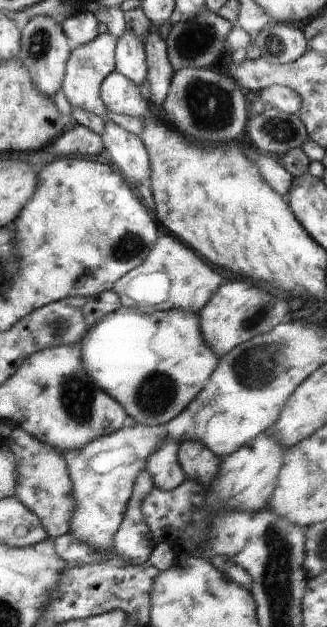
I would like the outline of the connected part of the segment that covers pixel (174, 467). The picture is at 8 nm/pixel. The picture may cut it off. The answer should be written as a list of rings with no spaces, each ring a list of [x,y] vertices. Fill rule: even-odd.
[[[173,438],[148,458],[146,465],[148,474],[154,486],[162,492],[178,488],[187,479],[178,460],[178,448],[179,443]]]

